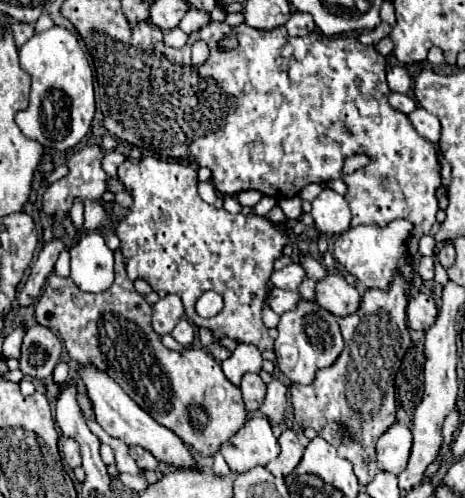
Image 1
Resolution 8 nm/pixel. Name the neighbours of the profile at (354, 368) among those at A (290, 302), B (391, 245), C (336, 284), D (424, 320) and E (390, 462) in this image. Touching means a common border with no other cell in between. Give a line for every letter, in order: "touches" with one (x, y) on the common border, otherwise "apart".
A: apart
B: touches (390, 285)
C: touches (356, 311)
D: touches (406, 317)
E: touches (377, 440)

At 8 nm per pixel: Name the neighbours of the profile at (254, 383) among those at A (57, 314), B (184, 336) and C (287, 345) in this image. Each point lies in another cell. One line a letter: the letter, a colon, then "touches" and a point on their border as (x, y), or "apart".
A: touches (243, 400)
B: apart
C: apart

